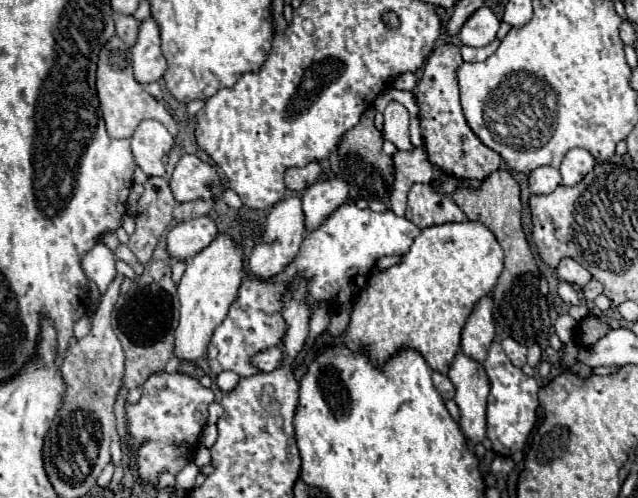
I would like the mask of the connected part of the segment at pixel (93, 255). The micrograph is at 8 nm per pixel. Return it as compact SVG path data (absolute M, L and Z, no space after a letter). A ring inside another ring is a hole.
M97 243L91 251L87 251L81 257L81 267L83 267L83 273L87 275L87 279L93 281L101 293L107 291L109 283L117 275L115 257L113 257L111 249L107 249L103 243Z

